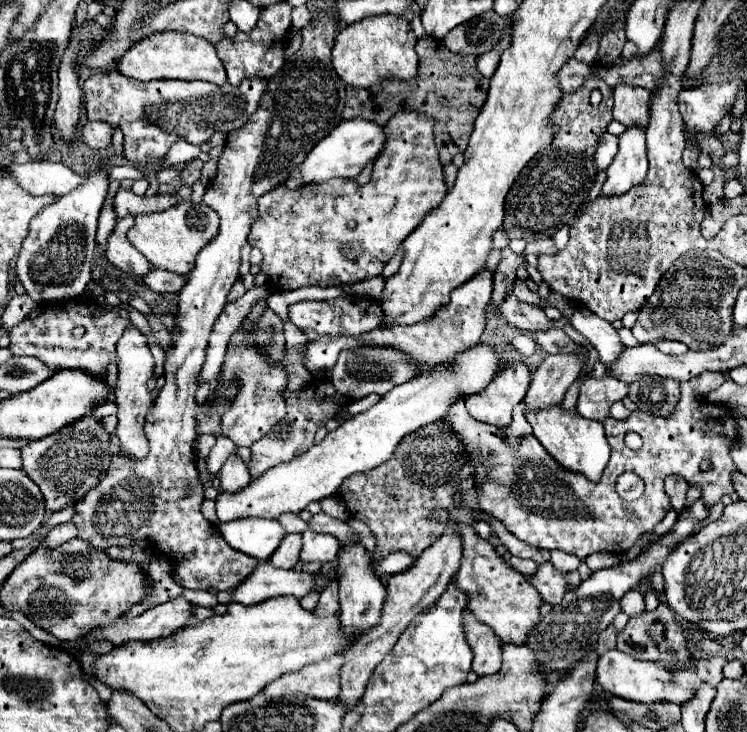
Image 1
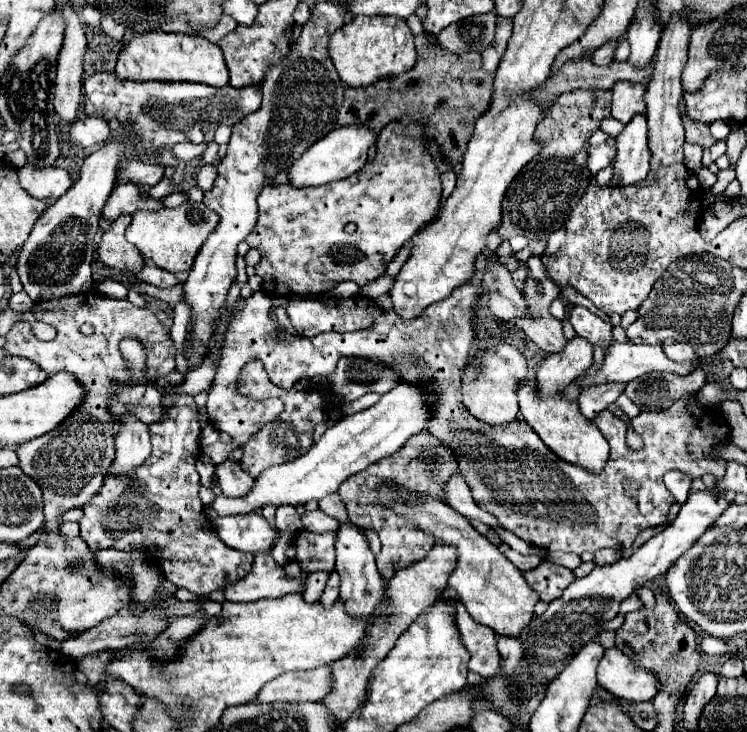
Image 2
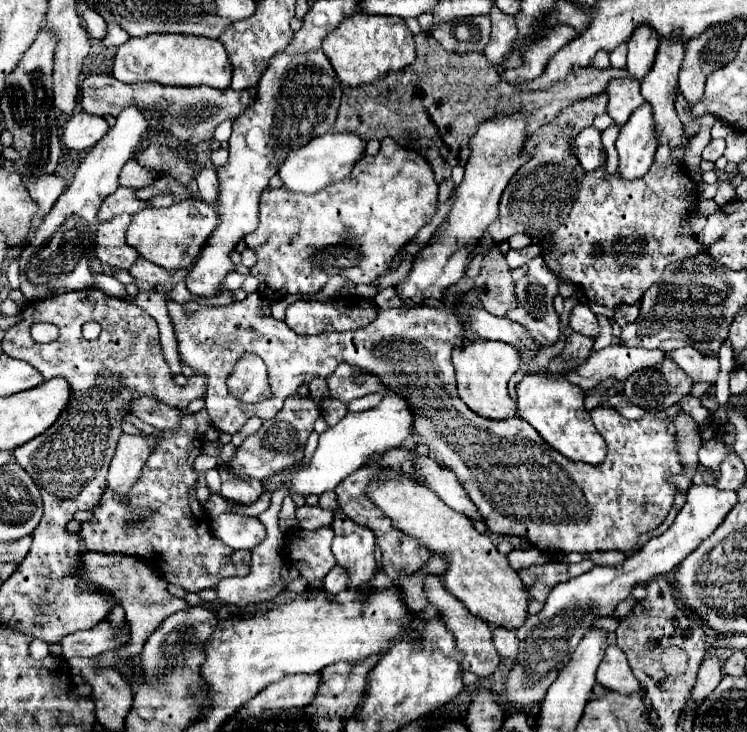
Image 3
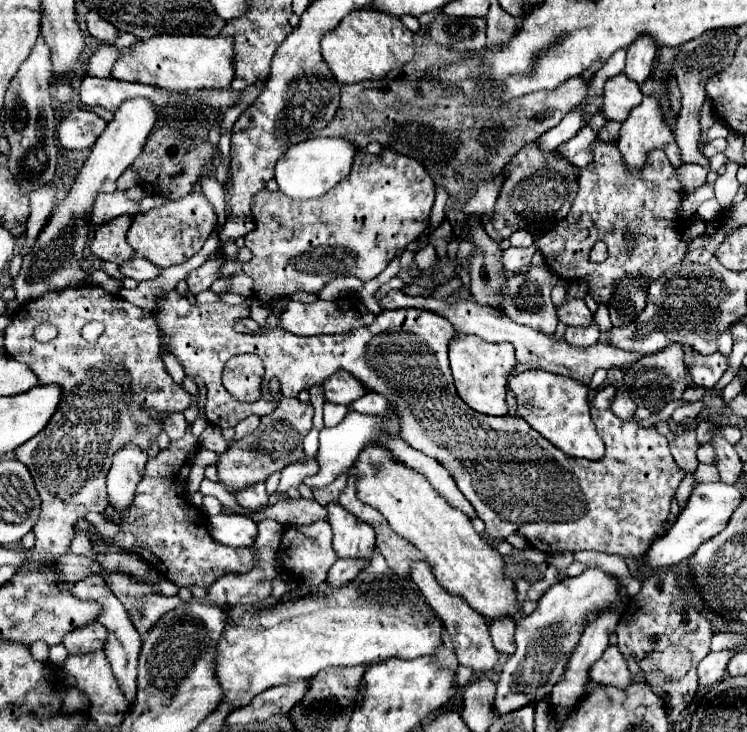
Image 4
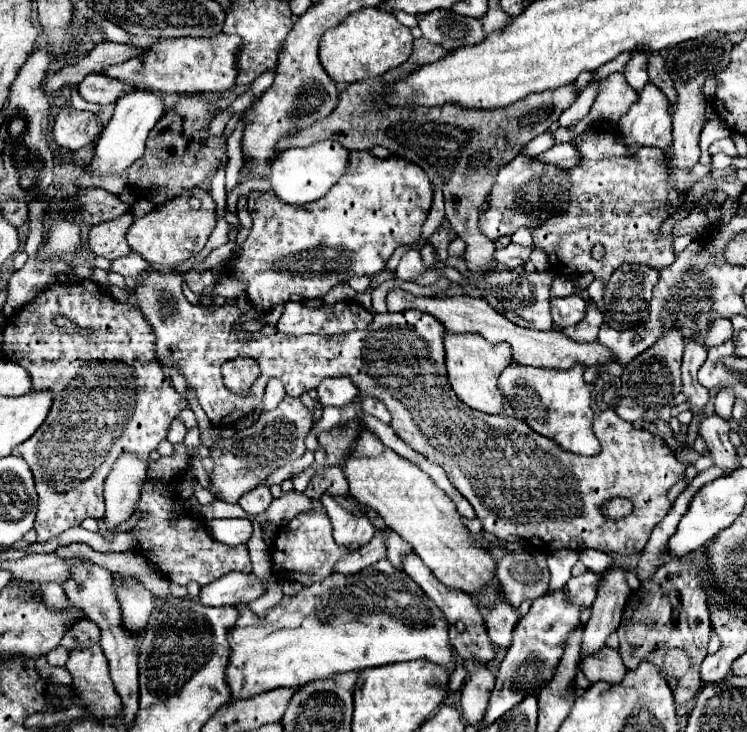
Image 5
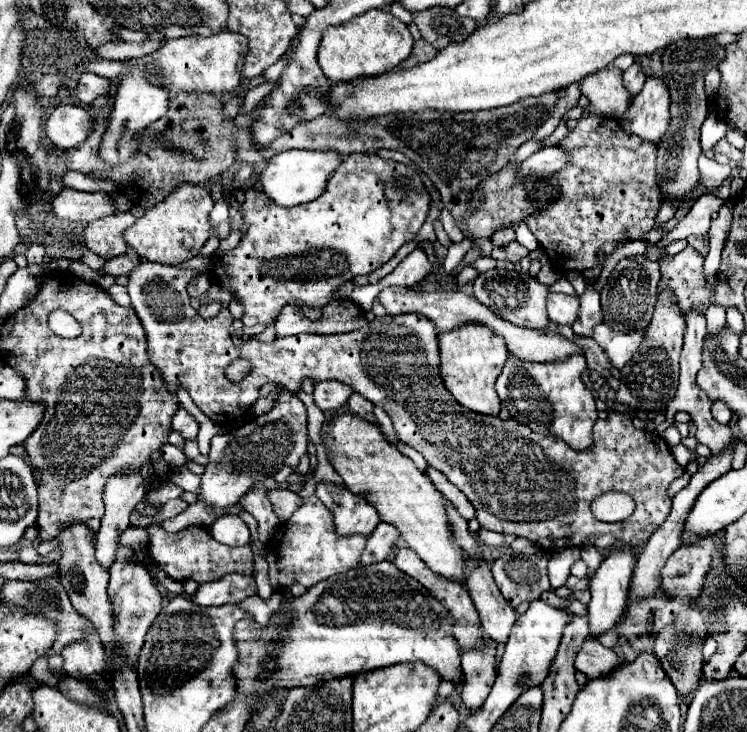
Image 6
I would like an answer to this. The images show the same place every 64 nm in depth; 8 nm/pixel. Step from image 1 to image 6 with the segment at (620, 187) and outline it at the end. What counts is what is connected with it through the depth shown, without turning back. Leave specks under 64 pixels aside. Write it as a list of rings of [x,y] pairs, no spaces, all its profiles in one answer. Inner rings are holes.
[[[648,78],[642,92],[634,96],[628,112],[624,112],[620,126],[628,134],[660,144],[670,124],[670,94],[662,78]]]

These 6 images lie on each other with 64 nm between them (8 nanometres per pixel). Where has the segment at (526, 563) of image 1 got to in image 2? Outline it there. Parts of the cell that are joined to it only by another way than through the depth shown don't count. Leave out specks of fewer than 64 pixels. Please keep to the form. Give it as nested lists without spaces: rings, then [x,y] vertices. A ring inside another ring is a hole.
[[[506,550],[504,552],[504,556],[518,568],[518,570],[522,570],[522,572],[528,572],[528,570],[532,570],[534,568],[534,562],[532,562],[532,556],[522,556],[522,554],[518,554],[518,552],[514,552],[514,550]]]

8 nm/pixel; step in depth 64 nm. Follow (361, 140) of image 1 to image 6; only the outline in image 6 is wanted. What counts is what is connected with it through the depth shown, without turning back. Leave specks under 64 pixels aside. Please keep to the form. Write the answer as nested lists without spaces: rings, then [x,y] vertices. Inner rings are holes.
[[[286,150],[268,160],[266,170],[260,176],[262,190],[272,196],[272,200],[280,206],[296,206],[316,200],[324,194],[330,176],[338,170],[342,156],[334,150],[316,152],[316,150]]]

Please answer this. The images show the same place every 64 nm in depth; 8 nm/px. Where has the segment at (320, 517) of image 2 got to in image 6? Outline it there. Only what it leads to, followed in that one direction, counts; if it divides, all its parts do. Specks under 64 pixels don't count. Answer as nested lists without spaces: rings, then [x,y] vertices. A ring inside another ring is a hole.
[[[282,488],[274,490],[274,492],[268,492],[268,498],[270,498],[270,502],[274,506],[274,512],[280,518],[280,522],[288,520],[296,512],[296,508],[300,508],[302,502],[304,502],[296,492],[282,490]]]

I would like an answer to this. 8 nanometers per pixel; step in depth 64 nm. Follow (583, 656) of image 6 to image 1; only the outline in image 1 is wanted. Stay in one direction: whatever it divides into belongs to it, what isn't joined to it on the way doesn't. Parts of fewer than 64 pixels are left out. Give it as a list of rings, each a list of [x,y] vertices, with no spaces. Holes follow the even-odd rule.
[[[610,650],[606,654],[602,654],[596,662],[596,682],[610,694],[624,698],[624,700],[632,700],[632,702],[642,702],[642,704],[652,704],[652,702],[674,702],[674,704],[686,704],[688,700],[694,698],[696,690],[700,688],[700,684],[708,682],[712,684],[712,688],[716,688],[720,684],[720,680],[724,678],[722,674],[722,666],[726,664],[726,654],[716,654],[716,656],[708,656],[708,658],[690,658],[682,664],[676,666],[668,666],[664,662],[644,662],[644,660],[636,660],[620,650]]]

